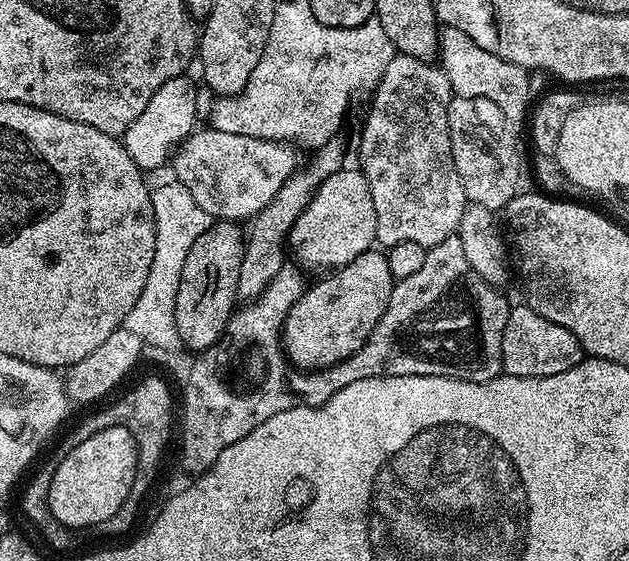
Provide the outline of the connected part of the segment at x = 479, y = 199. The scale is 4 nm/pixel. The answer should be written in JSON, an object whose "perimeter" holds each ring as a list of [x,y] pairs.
{"perimeter":[[[453,96],[448,108],[448,122],[454,167],[462,179],[469,202],[493,211],[503,211],[510,199],[533,192],[532,169],[524,158],[524,149],[516,134],[519,133],[517,126],[502,115],[498,103],[490,103],[490,99],[481,97]]]}

